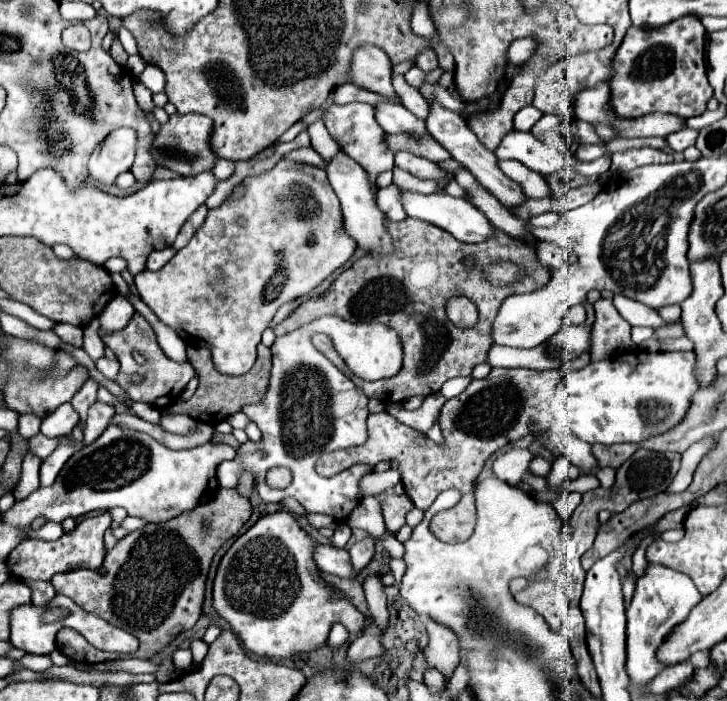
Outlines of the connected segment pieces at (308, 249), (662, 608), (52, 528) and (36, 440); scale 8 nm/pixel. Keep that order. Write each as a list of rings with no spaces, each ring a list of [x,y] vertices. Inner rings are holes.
[[[279,160],[271,172],[257,178],[245,178],[241,184],[245,188],[243,196],[209,210],[203,226],[193,234],[189,244],[165,264],[165,268],[155,272],[143,270],[135,276],[141,300],[157,314],[157,318],[177,330],[187,344],[209,348],[215,368],[229,376],[245,374],[255,364],[255,348],[277,308],[319,286],[333,270],[351,258],[357,246],[343,226],[341,204],[325,170]]]
[[[647,562],[645,572],[635,582],[635,594],[627,608],[627,674],[633,682],[645,684],[663,670],[655,658],[657,646],[665,640],[667,632],[683,622],[689,616],[691,608],[701,600],[703,594],[695,588],[689,576],[667,566]]]
[[[47,522],[39,530],[27,530],[27,536],[29,538],[40,538],[44,540],[57,540],[59,536],[63,534],[63,528],[61,524],[55,524],[55,522]]]
[[[37,434],[37,436],[33,436],[33,438],[27,440],[29,452],[39,454],[39,458],[45,458],[49,452],[53,452],[53,446],[57,446],[57,442],[59,442],[57,438],[51,440],[51,438],[45,438],[43,434]]]

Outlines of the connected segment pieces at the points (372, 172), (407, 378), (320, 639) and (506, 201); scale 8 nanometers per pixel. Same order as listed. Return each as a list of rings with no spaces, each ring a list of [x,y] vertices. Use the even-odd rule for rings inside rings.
[[[351,102],[351,104],[333,104],[325,114],[323,114],[323,122],[325,128],[329,130],[331,138],[339,144],[339,148],[351,156],[357,164],[363,166],[363,170],[369,174],[369,182],[371,186],[377,190],[377,176],[386,170],[394,168],[394,154],[388,147],[385,140],[385,132],[379,126],[377,118],[375,118],[375,108],[369,104],[359,104],[359,102]]]
[[[405,218],[401,222],[389,222],[387,226],[393,238],[393,252],[387,256],[361,256],[349,270],[337,276],[327,294],[309,298],[303,302],[291,316],[275,326],[275,334],[287,334],[297,328],[327,314],[341,316],[345,320],[361,322],[381,322],[397,330],[403,342],[403,368],[393,378],[377,381],[365,381],[355,376],[333,345],[323,345],[322,352],[338,369],[359,386],[367,398],[377,398],[383,404],[403,402],[411,396],[429,396],[439,392],[439,388],[455,378],[469,376],[477,364],[485,364],[489,348],[495,344],[491,330],[499,306],[511,294],[533,292],[543,288],[551,272],[541,266],[535,250],[525,246],[521,240],[513,240],[503,232],[497,232],[493,240],[481,244],[463,244],[455,240],[449,232],[415,218]],[[463,256],[475,256],[477,266],[465,268]],[[509,260],[523,268],[523,276],[515,284],[493,286],[483,274],[495,262]],[[417,266],[417,268],[415,268]],[[375,296],[375,300],[373,300]],[[451,296],[467,296],[479,308],[479,322],[471,330],[455,328],[445,316],[445,302]]]
[[[279,510],[261,516],[245,534],[233,542],[233,546],[221,558],[217,576],[213,580],[213,608],[231,624],[251,654],[281,660],[311,652],[327,642],[329,630],[335,622],[343,624],[351,634],[359,634],[363,630],[365,616],[347,596],[339,594],[329,584],[325,584],[325,580],[321,580],[319,568],[313,560],[317,546],[319,542],[299,526],[293,514]]]
[[[429,100],[429,116],[427,116],[425,124],[427,124],[429,134],[431,134],[457,162],[465,164],[465,168],[467,168],[475,178],[479,178],[481,186],[487,188],[503,206],[521,206],[521,204],[527,200],[527,196],[523,194],[521,186],[519,186],[517,182],[513,182],[511,178],[507,178],[507,176],[499,170],[495,154],[481,146],[481,142],[477,140],[477,136],[467,128],[467,122],[463,120],[461,114],[443,108],[443,106],[441,106],[439,102],[435,102],[435,100]]]

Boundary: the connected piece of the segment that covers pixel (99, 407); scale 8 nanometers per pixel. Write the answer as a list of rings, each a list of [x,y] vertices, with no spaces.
[[[95,402],[89,408],[89,418],[87,418],[87,426],[85,426],[85,444],[91,444],[93,440],[97,440],[97,436],[101,436],[101,432],[109,426],[111,416],[115,414],[115,408],[105,404],[105,402]]]

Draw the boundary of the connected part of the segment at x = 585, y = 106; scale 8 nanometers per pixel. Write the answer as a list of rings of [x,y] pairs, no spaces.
[[[605,82],[585,88],[575,96],[573,112],[575,118],[585,122],[605,122],[609,124],[609,110],[607,110],[607,98],[609,98],[609,86]]]

